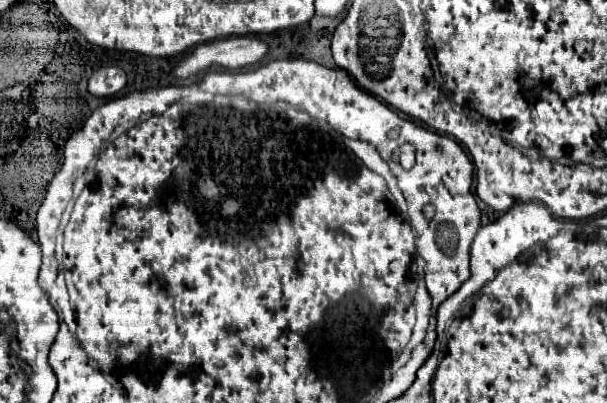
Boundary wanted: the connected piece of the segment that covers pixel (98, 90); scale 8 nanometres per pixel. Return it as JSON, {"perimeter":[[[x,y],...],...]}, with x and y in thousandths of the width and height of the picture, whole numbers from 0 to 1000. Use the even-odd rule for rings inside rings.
{"perimeter":[[[170,164],[147,194],[147,228],[157,238],[186,238],[206,213],[206,179],[196,164]]]}

